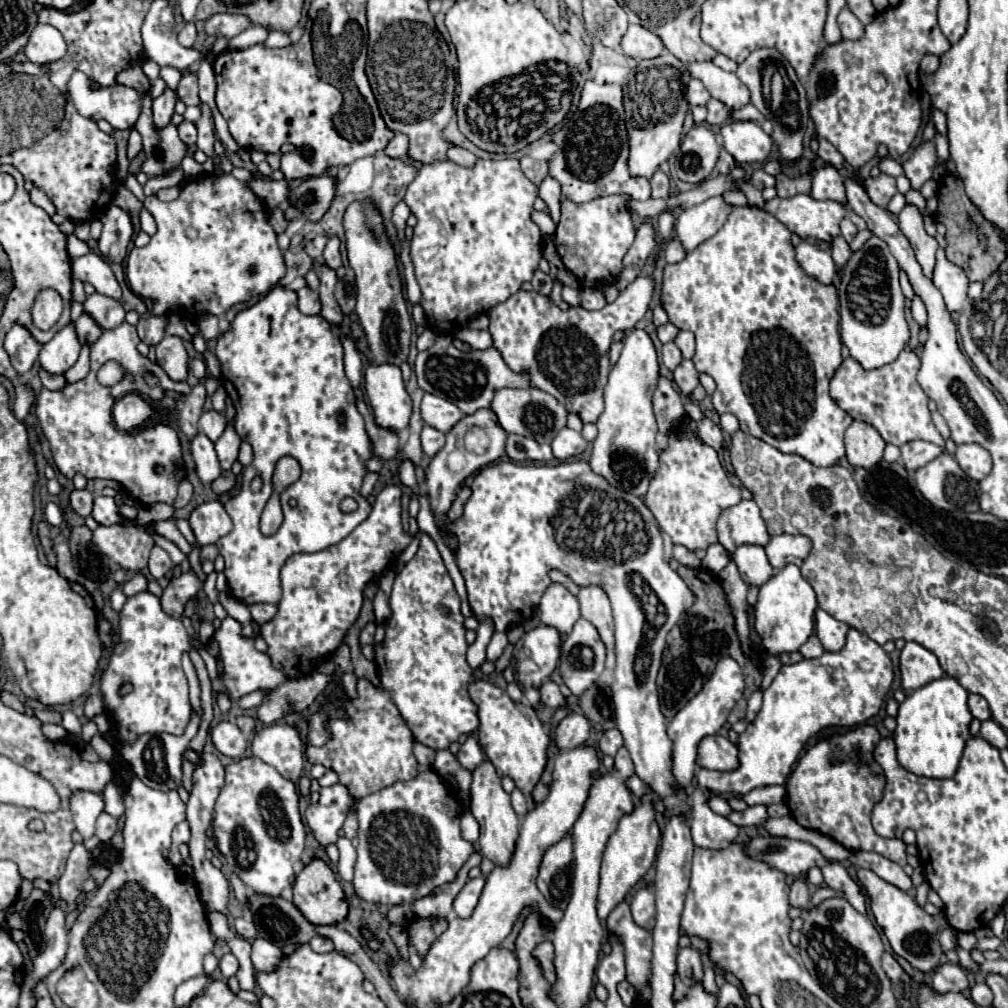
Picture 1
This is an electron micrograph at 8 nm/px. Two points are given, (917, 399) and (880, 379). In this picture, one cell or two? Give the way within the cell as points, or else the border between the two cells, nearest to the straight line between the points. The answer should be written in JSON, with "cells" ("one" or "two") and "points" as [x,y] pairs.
{"cells":"one","points":[[913,397],[885,392]]}

